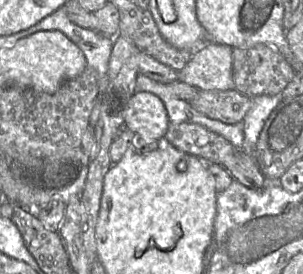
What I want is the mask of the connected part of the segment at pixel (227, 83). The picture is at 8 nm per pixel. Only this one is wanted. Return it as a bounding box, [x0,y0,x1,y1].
[178,42,235,90]

